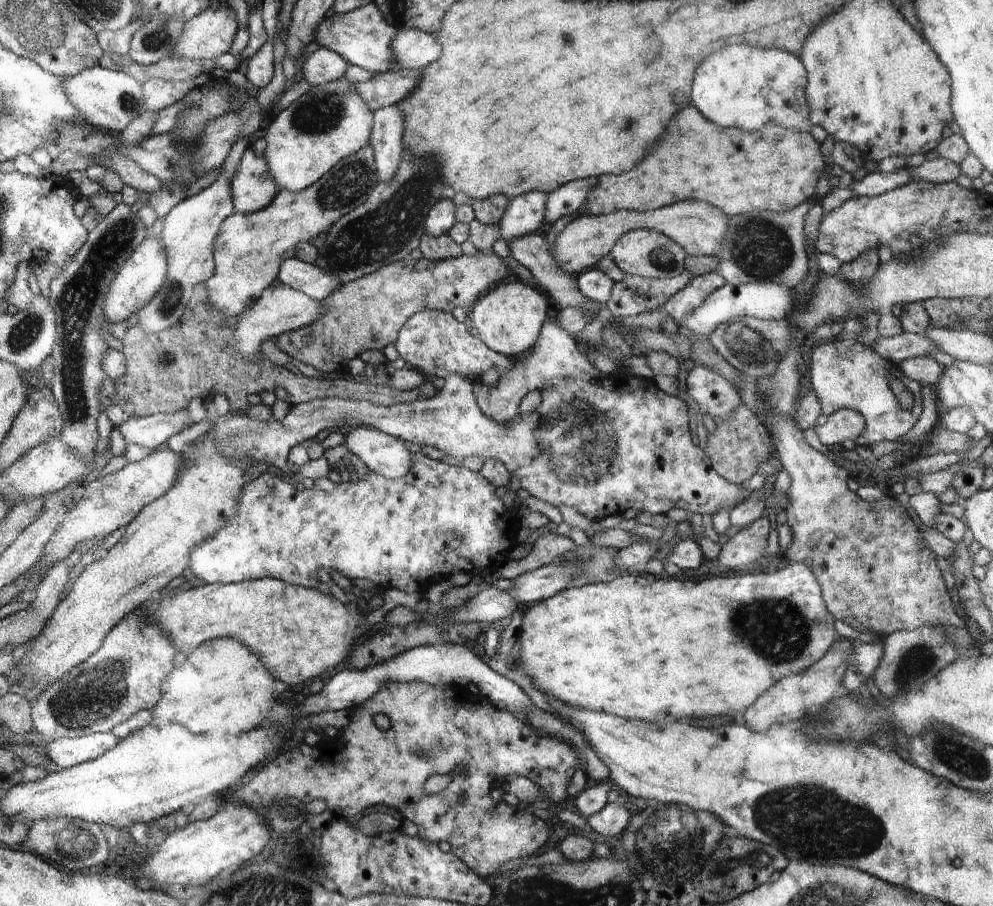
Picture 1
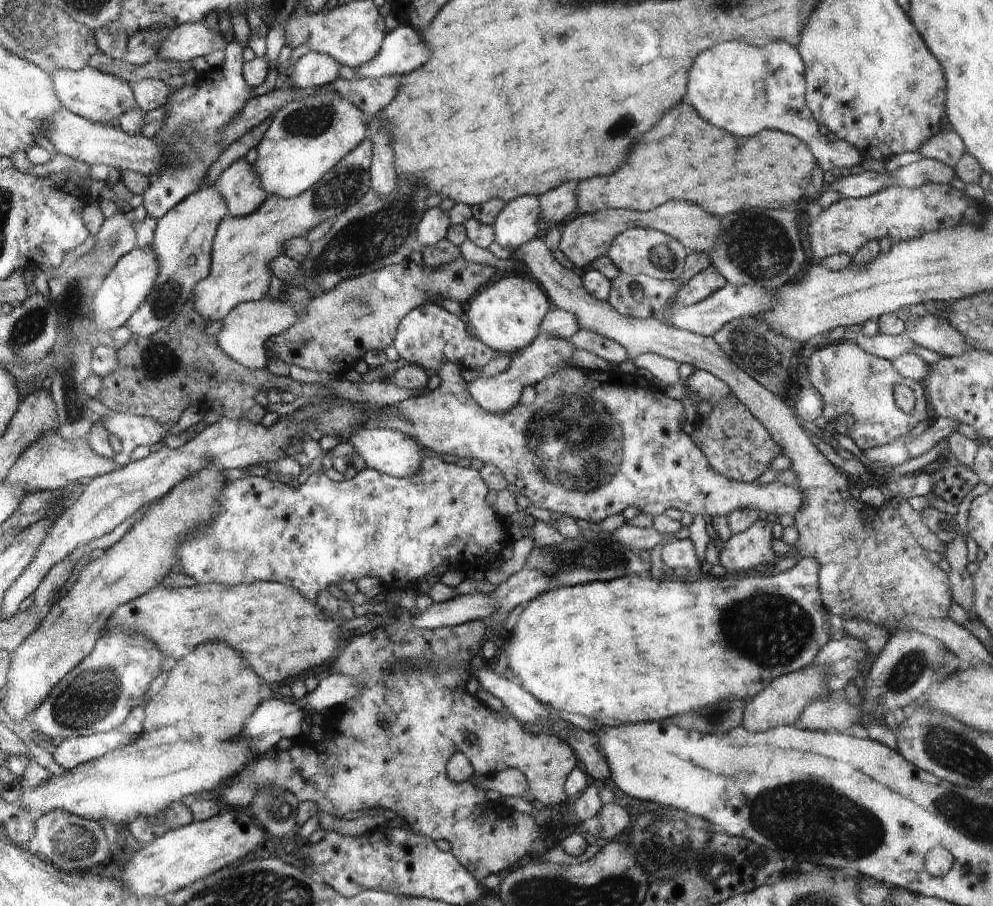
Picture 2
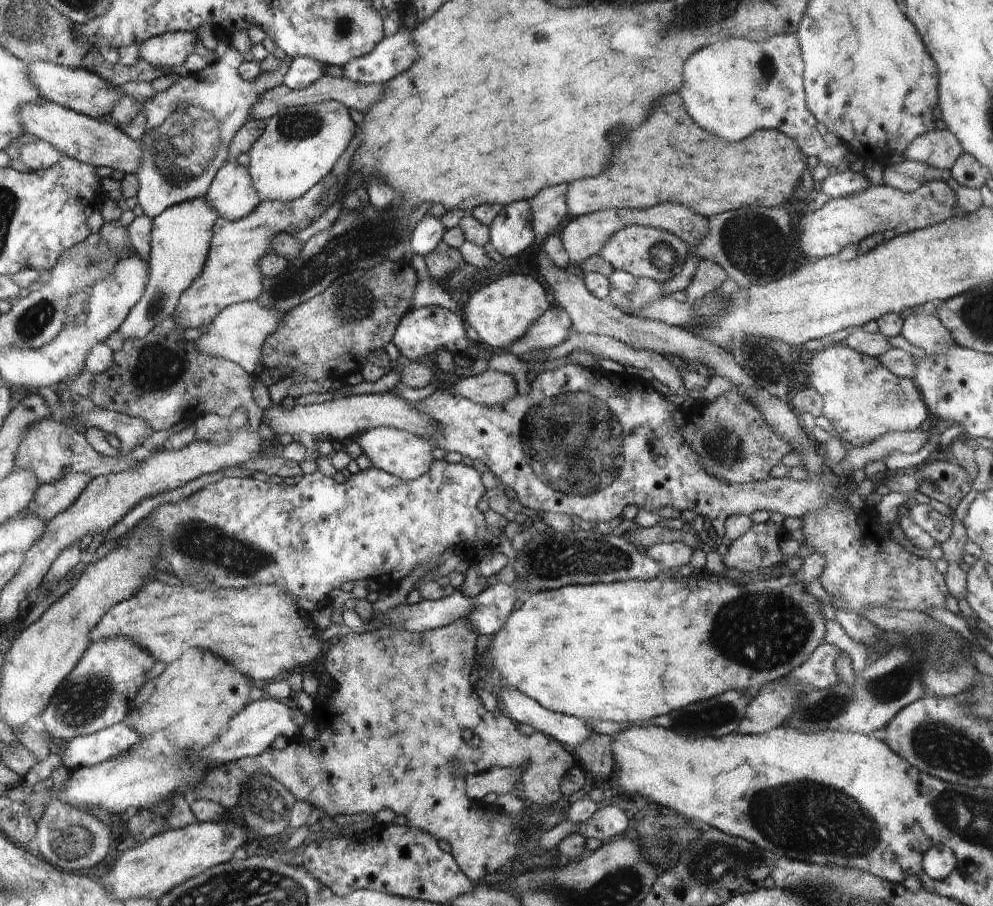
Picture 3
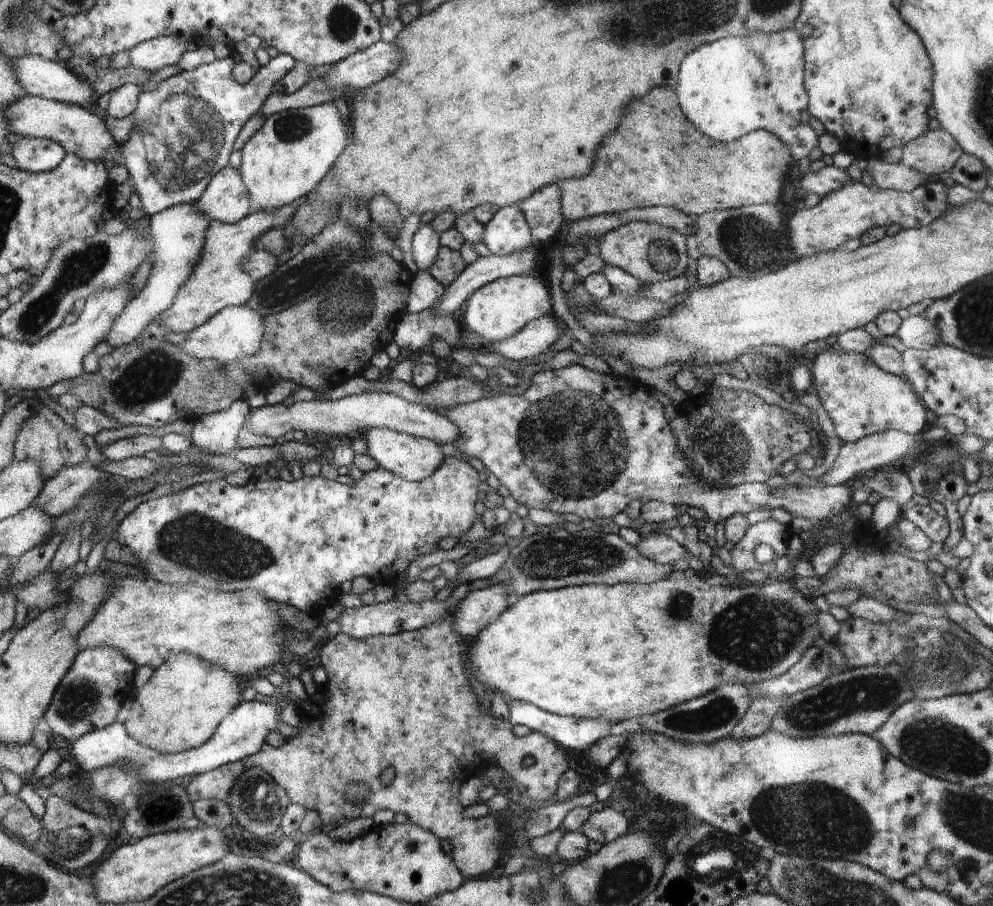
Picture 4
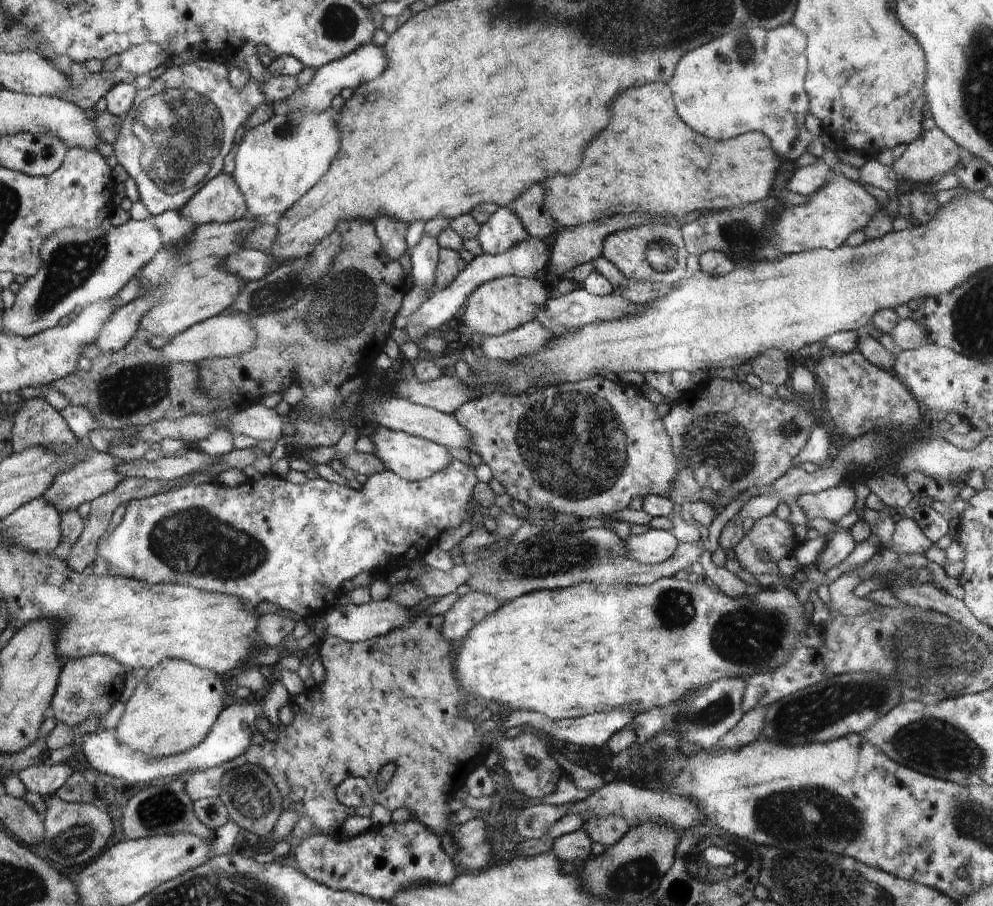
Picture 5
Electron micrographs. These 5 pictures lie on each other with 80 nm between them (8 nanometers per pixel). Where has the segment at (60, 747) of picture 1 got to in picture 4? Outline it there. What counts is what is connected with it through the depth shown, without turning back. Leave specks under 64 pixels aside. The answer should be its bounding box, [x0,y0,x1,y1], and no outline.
[69,700,282,782]

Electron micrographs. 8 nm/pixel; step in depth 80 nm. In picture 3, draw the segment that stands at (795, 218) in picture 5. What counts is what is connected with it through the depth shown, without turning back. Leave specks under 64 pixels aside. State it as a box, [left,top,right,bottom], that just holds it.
[796,181,965,260]

